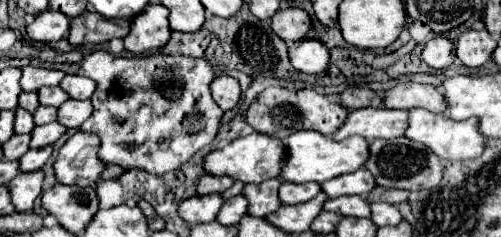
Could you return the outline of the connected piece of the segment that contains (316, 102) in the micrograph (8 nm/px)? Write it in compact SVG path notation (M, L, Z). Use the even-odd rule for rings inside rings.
M271 86L265 88L257 100L249 106L245 120L261 134L269 134L275 136L279 140L285 140L287 136L291 136L291 132L299 132L299 130L315 130L321 132L325 136L333 136L341 124L345 124L349 110L343 108L337 102L331 102L327 96L311 90L311 88L279 88L279 86Z

